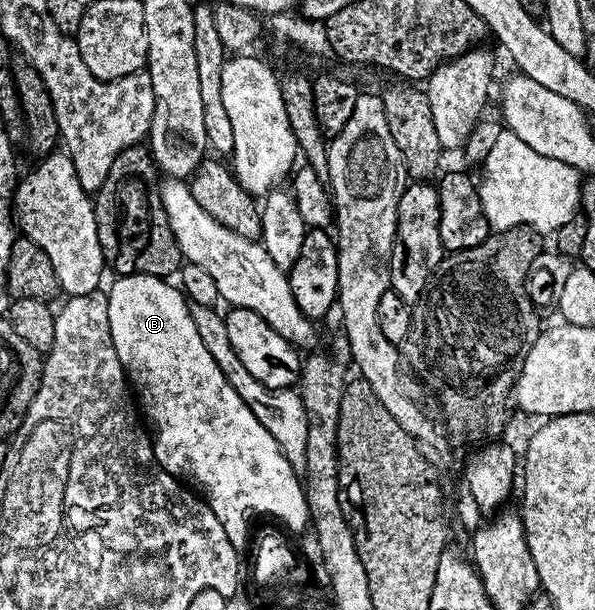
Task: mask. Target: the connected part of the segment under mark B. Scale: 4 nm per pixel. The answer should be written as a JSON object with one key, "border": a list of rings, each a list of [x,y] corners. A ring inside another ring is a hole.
{"border":[[[129,273],[114,279],[111,289],[106,290],[109,331],[117,359],[121,359],[121,367],[133,386],[138,408],[153,430],[155,462],[169,475],[190,483],[196,490],[203,489],[199,491],[213,515],[221,519],[221,527],[225,527],[225,535],[229,535],[229,543],[233,543],[235,549],[244,548],[251,513],[268,513],[291,529],[306,530],[309,518],[300,474],[287,462],[273,435],[261,427],[257,415],[249,411],[241,395],[233,391],[229,379],[225,379],[221,367],[217,367],[217,359],[209,355],[193,323],[187,297],[174,285],[175,290],[170,280],[161,277]]]}

